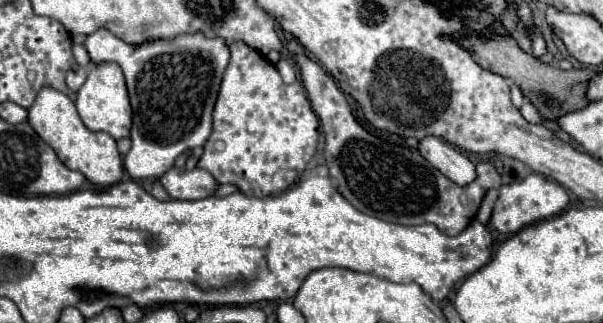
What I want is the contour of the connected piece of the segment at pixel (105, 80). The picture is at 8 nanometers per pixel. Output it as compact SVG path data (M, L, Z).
M103 62L103 64L91 66L85 84L77 92L75 106L79 110L81 120L85 122L85 126L89 130L93 130L93 132L107 132L115 140L130 136L133 112L131 104L129 104L129 96L127 96L125 78L123 78L123 72L121 72L119 64Z

